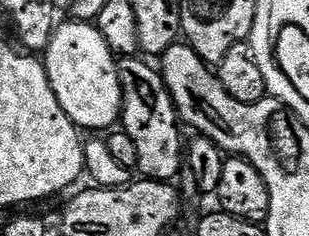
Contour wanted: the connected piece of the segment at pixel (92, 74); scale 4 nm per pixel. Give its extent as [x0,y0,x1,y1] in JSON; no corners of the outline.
[43,23,123,134]

